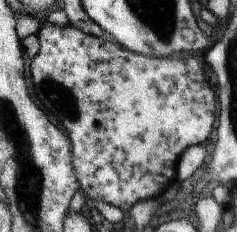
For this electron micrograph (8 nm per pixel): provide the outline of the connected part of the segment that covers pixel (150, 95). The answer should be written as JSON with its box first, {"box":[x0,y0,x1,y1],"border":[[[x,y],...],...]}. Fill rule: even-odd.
{"box":[31,22,216,213],"border":[[[46,22],[42,24],[36,36],[39,41],[40,51],[32,60],[31,66],[34,90],[36,90],[36,96],[40,98],[40,102],[44,104],[44,111],[46,110],[48,114],[52,114],[66,132],[65,135],[71,143],[71,166],[79,189],[82,190],[87,201],[92,203],[101,201],[116,206],[126,213],[134,207],[134,204],[158,197],[167,187],[174,185],[177,181],[176,164],[180,155],[192,144],[204,142],[212,132],[212,125],[216,120],[214,90],[212,90],[204,75],[202,62],[198,57],[195,54],[190,54],[188,58],[178,58],[174,55],[169,58],[138,55],[120,47],[107,36],[103,38],[90,36],[90,34],[85,34],[81,29],[75,28],[70,23],[67,26],[54,26],[54,24]]]}

